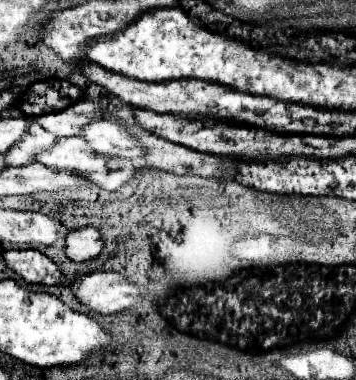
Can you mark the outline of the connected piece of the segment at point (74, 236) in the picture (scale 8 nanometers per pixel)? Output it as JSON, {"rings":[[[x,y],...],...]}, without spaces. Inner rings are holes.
{"rings":[[[79,227],[65,235],[65,255],[71,261],[95,259],[103,249],[103,241],[95,227]]]}

